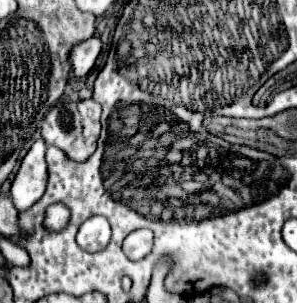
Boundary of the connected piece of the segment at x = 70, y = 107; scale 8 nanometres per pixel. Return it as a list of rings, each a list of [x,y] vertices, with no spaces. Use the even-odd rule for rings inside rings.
[[[62,97],[42,121],[42,137],[46,145],[54,145],[62,149],[70,159],[86,161],[96,151],[96,141],[100,137],[100,113],[102,107],[94,103],[94,99],[82,99],[74,103]]]

